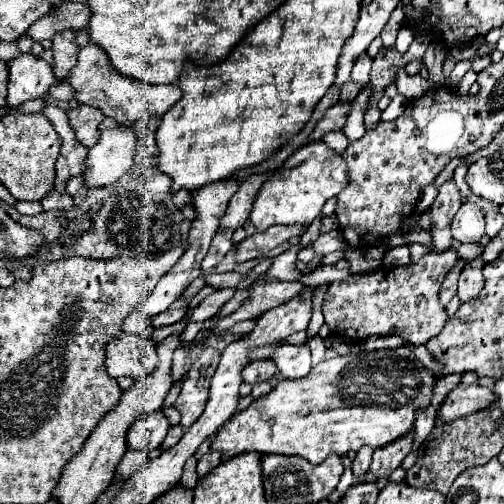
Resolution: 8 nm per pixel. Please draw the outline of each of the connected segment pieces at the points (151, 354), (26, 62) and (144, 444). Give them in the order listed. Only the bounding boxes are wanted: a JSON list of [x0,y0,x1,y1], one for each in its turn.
[[106,333,156,379],[8,53,58,109],[126,411,168,453]]

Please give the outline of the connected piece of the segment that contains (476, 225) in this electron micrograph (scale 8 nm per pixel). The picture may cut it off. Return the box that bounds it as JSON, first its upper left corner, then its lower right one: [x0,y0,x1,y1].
[452,203,484,243]

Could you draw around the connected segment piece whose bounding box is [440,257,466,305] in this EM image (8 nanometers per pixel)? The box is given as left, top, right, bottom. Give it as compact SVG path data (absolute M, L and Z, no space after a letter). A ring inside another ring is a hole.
M460 257L456 261L456 265L452 267L452 271L448 273L448 277L444 279L444 289L440 289L440 303L442 305L448 305L450 299L456 295L456 285L458 285L458 277L460 277L460 271L464 269L466 261Z

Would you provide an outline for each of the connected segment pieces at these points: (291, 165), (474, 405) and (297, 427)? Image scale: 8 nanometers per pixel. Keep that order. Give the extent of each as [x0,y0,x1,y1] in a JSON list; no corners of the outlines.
[[250,141,348,231],[438,385,496,421],[210,347,434,465]]

